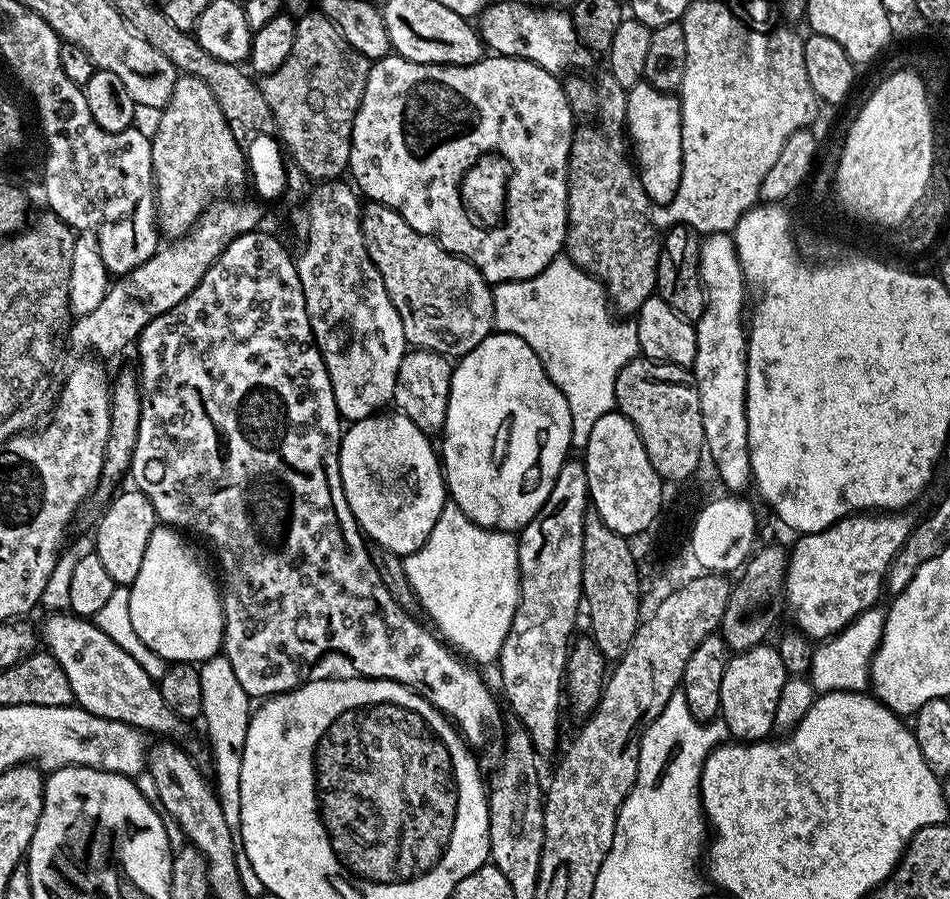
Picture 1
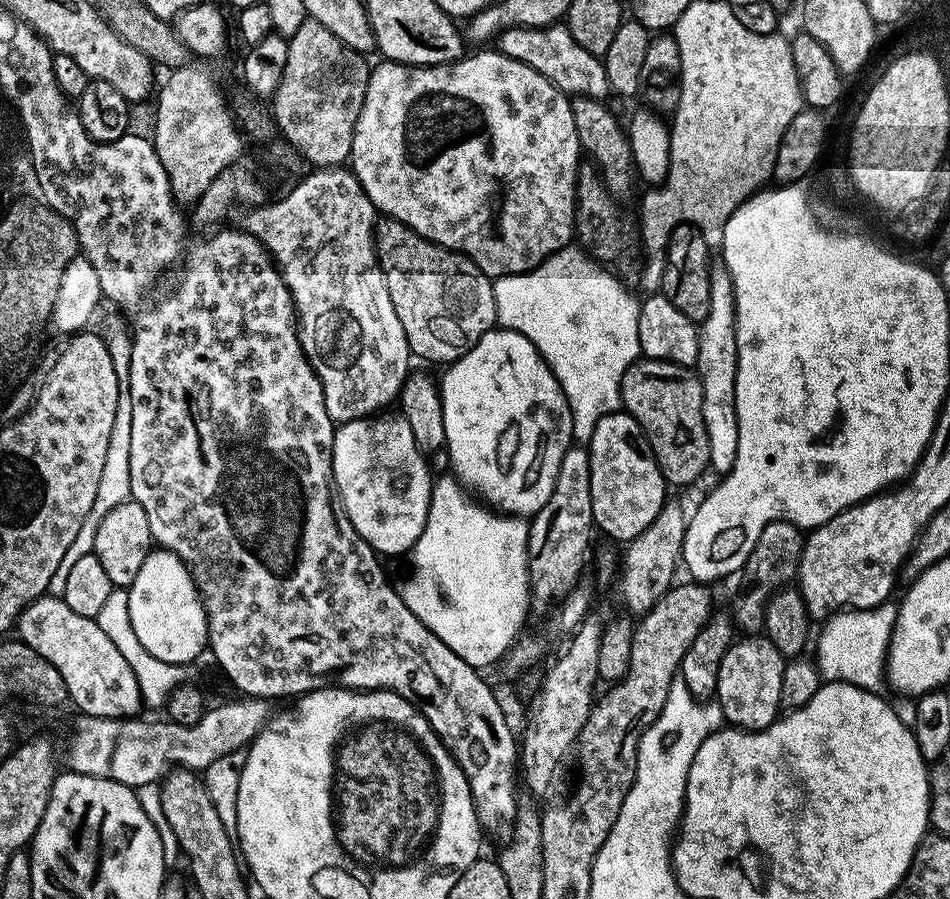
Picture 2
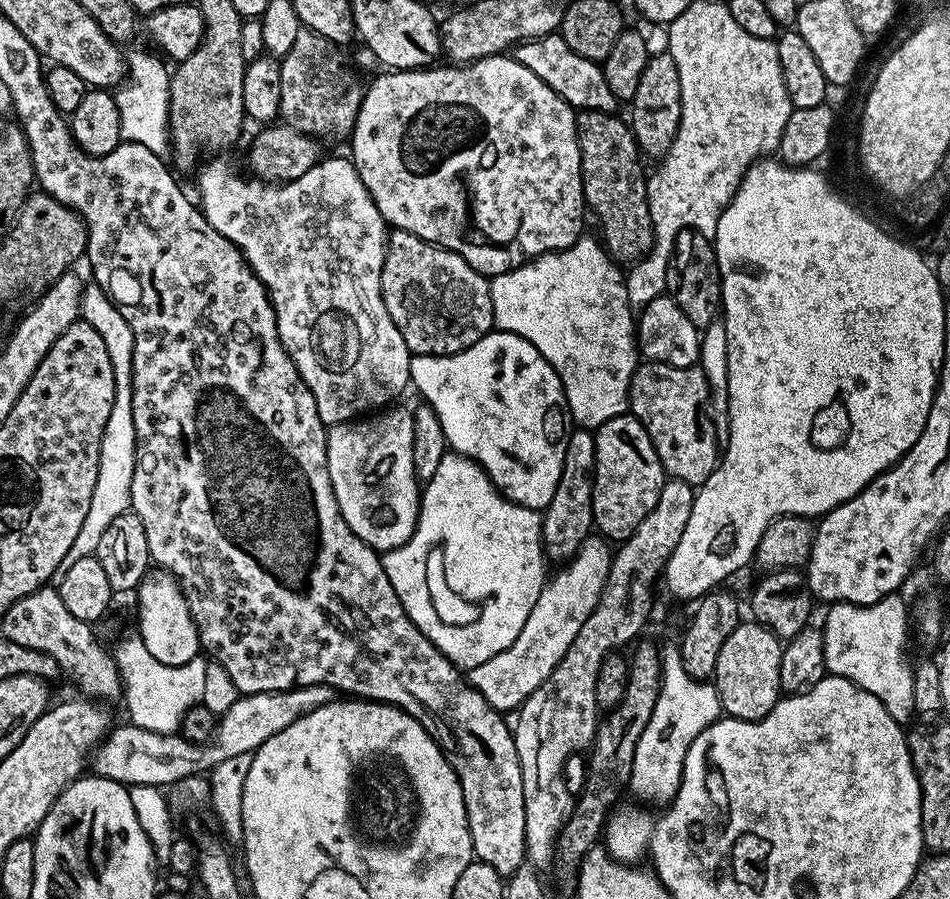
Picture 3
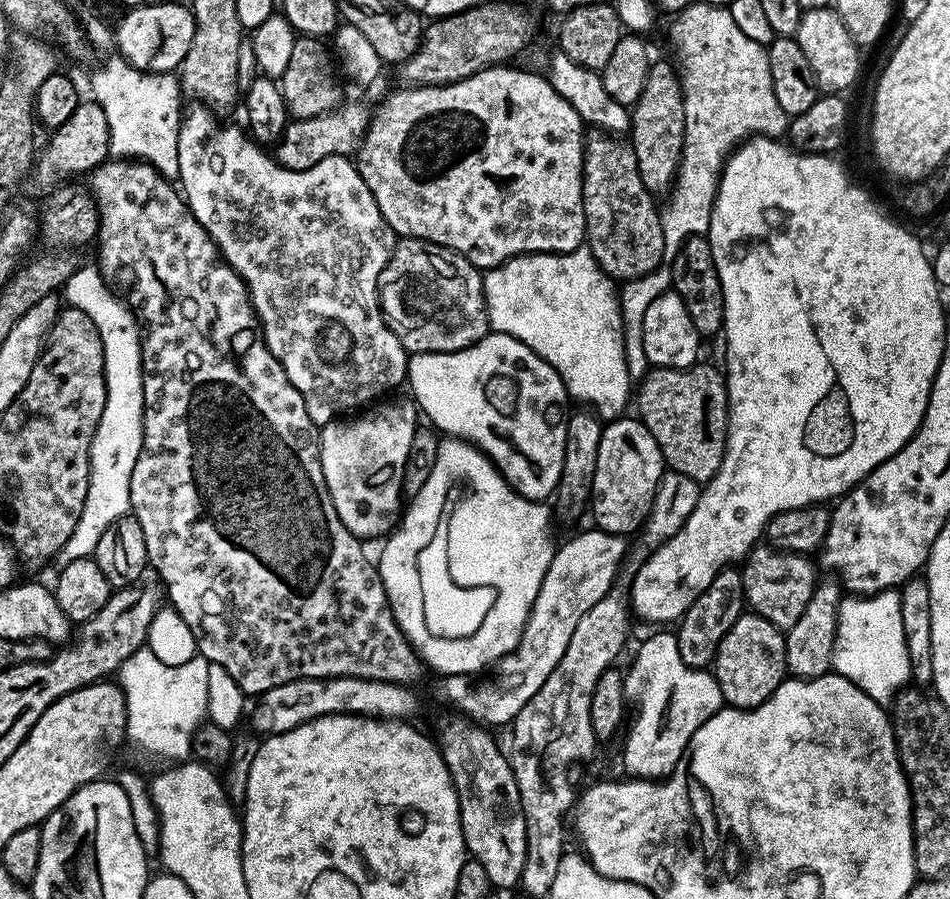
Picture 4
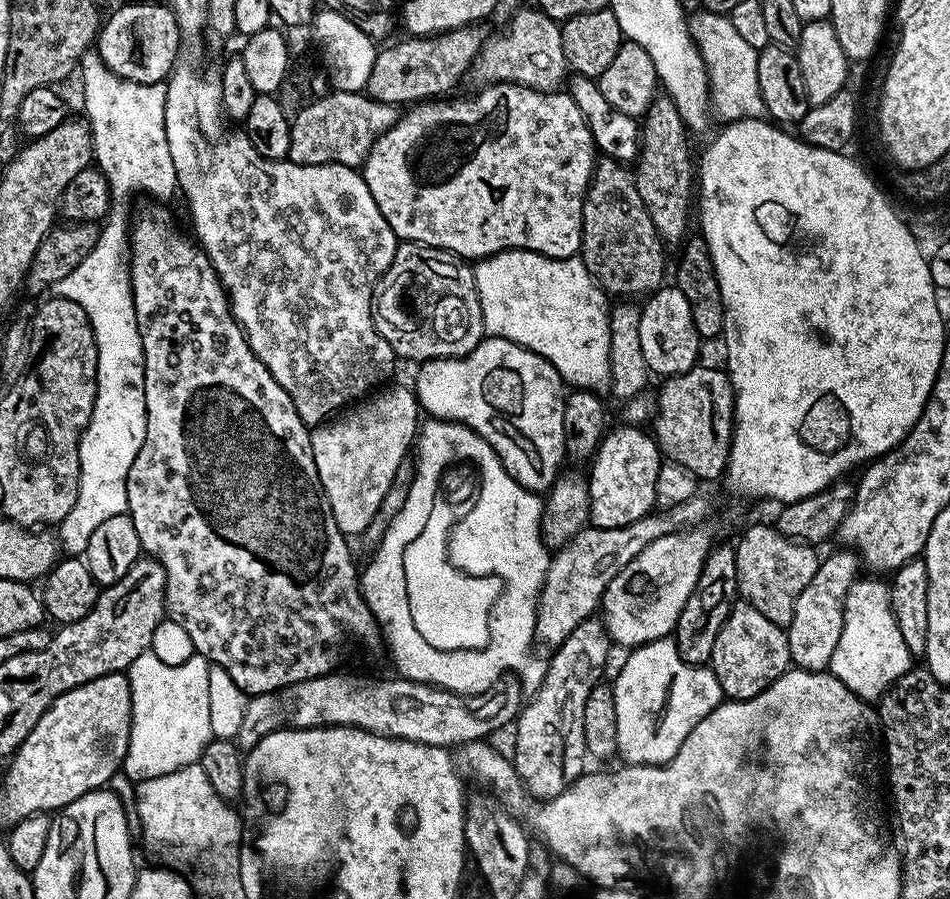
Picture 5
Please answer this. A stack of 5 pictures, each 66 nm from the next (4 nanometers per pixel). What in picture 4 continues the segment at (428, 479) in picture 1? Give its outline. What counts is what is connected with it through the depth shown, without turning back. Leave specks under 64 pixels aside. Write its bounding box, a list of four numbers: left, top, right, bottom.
[319,398,418,538]

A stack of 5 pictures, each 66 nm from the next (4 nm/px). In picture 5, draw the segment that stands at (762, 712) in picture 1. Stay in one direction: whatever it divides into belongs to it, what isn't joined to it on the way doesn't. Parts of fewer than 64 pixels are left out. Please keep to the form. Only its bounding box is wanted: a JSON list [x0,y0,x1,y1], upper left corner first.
[710,602,790,700]

